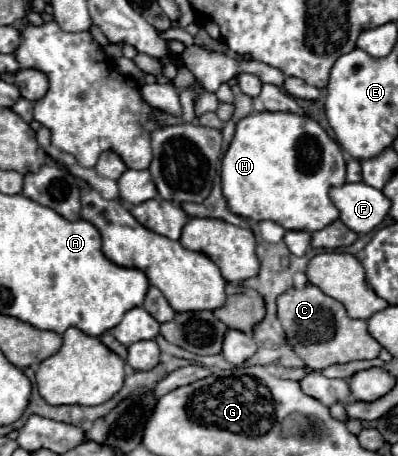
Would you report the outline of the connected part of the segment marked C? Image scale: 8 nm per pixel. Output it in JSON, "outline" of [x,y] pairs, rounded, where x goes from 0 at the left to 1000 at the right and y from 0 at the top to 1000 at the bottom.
{"outline":[[[779,621],[764,634],[729,634],[698,651],[698,700],[719,726],[724,757],[789,814],[889,787],[945,787],[960,765],[955,752],[925,735],[920,704],[874,695],[859,664]]]}

